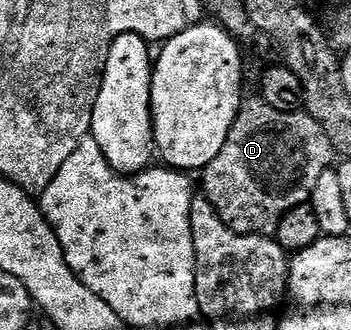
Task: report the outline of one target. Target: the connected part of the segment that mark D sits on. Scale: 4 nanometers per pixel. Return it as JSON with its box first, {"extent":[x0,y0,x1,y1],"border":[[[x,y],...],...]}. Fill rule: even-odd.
{"extent":[202,97,334,236],"border":[[[253,97],[240,108],[238,117],[230,129],[230,137],[226,137],[226,145],[222,145],[222,153],[210,161],[202,172],[204,178],[203,198],[210,201],[218,217],[230,229],[243,235],[275,236],[278,221],[290,209],[309,202],[314,193],[314,185],[318,185],[318,177],[333,166],[334,152],[330,145],[330,137],[303,110],[290,113],[278,113],[278,109],[270,109],[264,100]]]}

